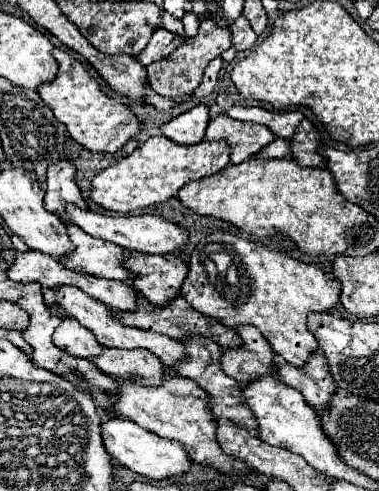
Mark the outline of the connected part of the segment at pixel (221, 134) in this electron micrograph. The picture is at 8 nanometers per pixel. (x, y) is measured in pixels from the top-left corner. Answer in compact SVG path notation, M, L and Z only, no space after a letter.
M227 115L211 119L205 137L207 141L227 141L231 149L231 163L243 163L275 139L275 135L265 125L235 121Z

